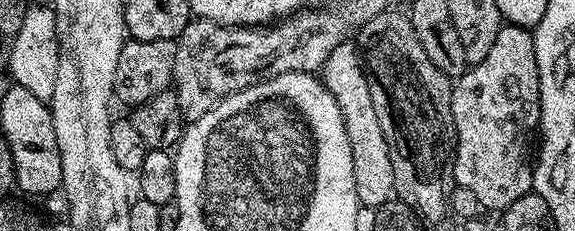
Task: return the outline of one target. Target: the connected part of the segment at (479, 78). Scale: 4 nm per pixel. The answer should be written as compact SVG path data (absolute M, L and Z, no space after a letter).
M501 26L487 57L472 64L453 83L451 113L456 186L471 189L482 208L492 213L507 210L519 197L533 191L535 163L531 151L529 155L529 142L534 142L541 121L541 86L530 28Z

